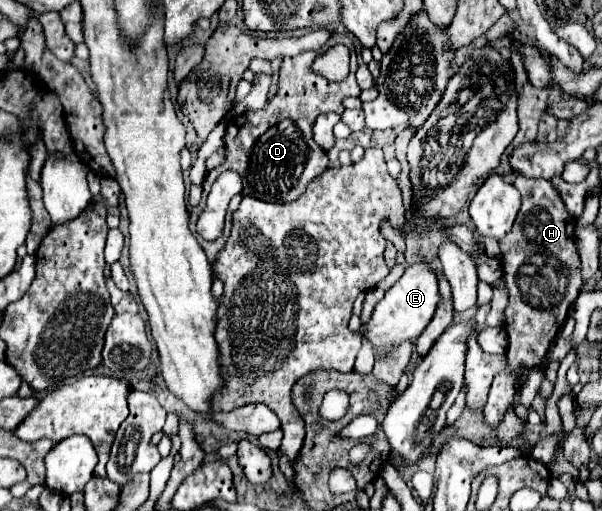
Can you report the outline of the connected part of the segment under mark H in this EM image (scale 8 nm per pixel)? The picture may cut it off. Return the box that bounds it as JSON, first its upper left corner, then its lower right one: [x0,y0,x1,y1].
[484,176,582,426]

